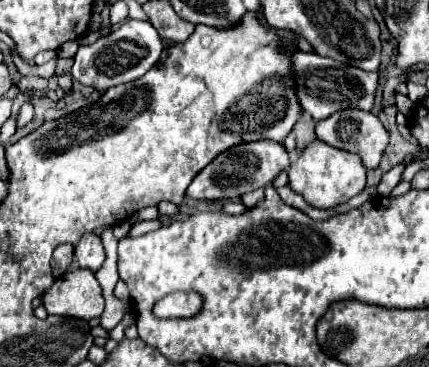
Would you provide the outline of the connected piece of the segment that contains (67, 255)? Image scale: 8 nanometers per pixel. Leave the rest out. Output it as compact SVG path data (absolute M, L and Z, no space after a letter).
M61 244L55 248L53 252L53 260L51 260L51 266L53 266L53 276L59 278L67 272L69 264L73 260L73 244Z

